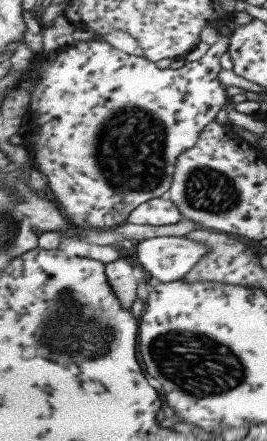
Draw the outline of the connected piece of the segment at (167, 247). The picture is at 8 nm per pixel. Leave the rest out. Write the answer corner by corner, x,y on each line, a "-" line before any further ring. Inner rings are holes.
159,236
135,242
132,251
147,277
153,276
164,283
179,280
189,274
200,258
210,252
210,248
203,242
194,242
186,236

